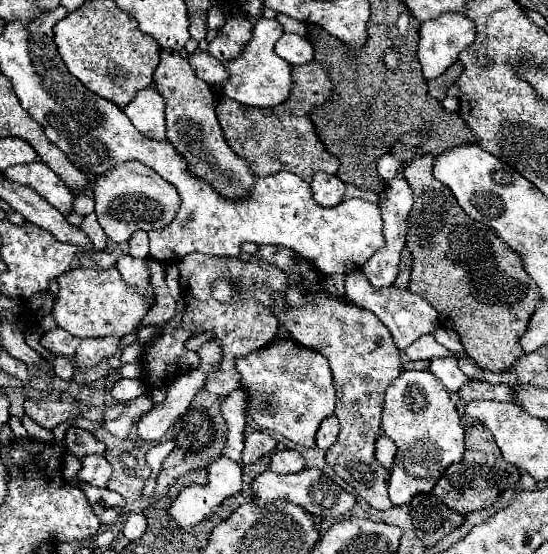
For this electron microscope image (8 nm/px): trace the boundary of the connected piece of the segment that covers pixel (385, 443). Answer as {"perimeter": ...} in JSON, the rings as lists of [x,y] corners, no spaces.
{"perimeter":[[[385,434],[377,440],[375,458],[377,458],[377,462],[379,462],[385,470],[391,470],[391,466],[393,466],[393,458],[395,458],[395,444],[393,444],[391,438],[387,438]]]}

